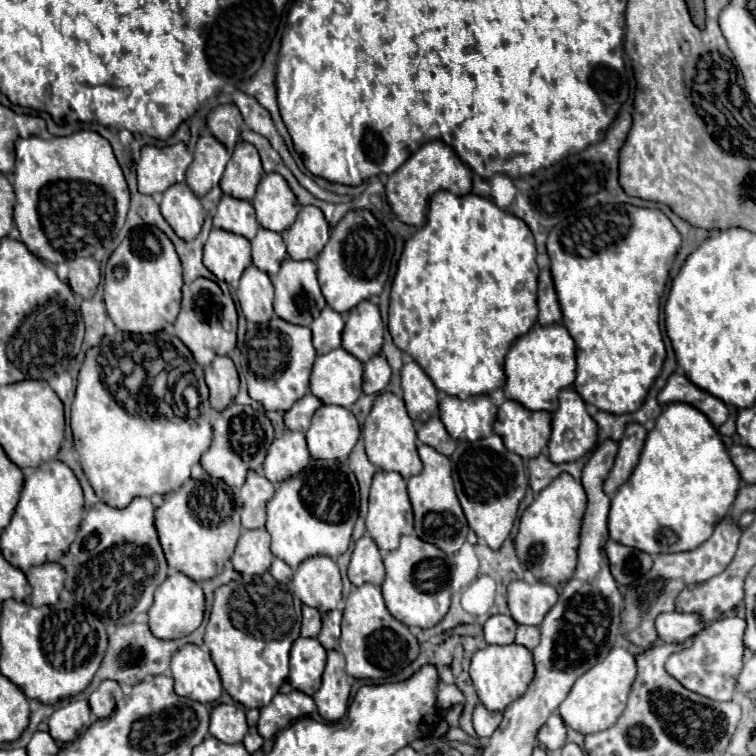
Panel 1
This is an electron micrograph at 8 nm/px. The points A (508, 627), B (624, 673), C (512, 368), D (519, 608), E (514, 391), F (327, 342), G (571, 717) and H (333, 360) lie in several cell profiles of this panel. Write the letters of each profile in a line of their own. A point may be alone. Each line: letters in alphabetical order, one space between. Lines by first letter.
A
B G
C E
D
F
H

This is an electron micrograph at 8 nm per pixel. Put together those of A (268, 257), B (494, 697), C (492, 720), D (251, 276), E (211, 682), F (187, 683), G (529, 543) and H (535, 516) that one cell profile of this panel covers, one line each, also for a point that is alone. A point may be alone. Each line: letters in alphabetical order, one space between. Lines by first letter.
A
B
C
D
E F
G H

